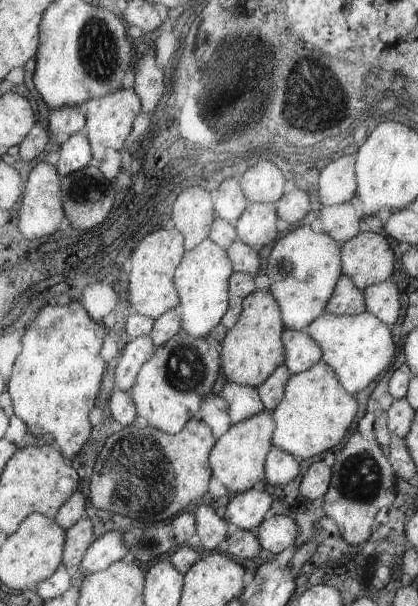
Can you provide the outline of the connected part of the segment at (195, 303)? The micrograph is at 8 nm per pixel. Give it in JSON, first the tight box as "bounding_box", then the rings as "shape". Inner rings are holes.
{"bounding_box":[149,239,231,347],"shape":[[[211,239],[201,241],[193,251],[185,249],[181,263],[175,269],[173,275],[173,287],[179,295],[179,307],[171,309],[169,313],[163,313],[159,319],[153,321],[153,329],[149,333],[151,341],[159,347],[165,345],[171,337],[175,337],[179,331],[189,333],[195,339],[205,339],[205,335],[217,325],[221,317],[229,311],[229,277],[231,267],[229,255],[225,249],[221,249]]]}

